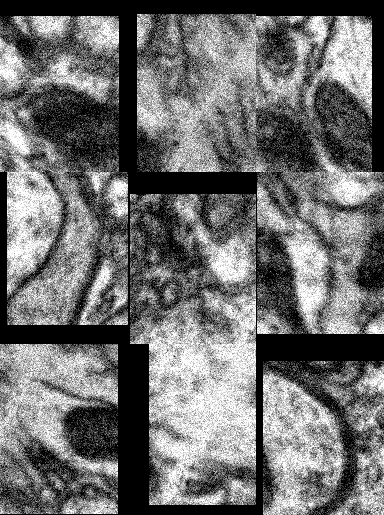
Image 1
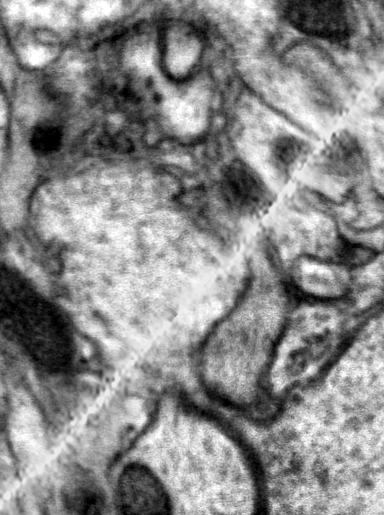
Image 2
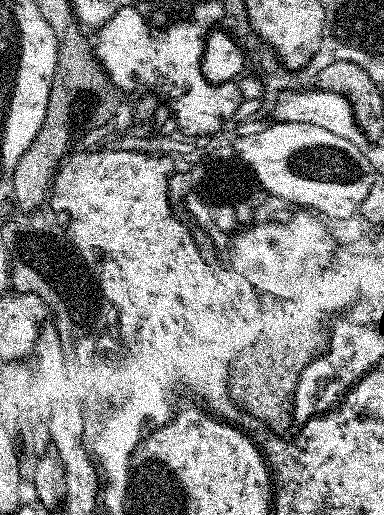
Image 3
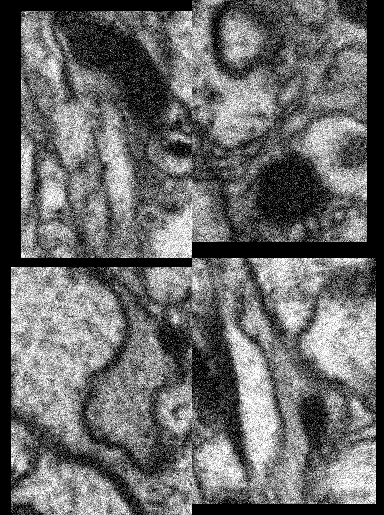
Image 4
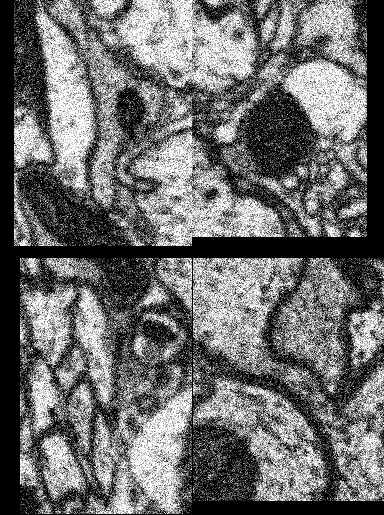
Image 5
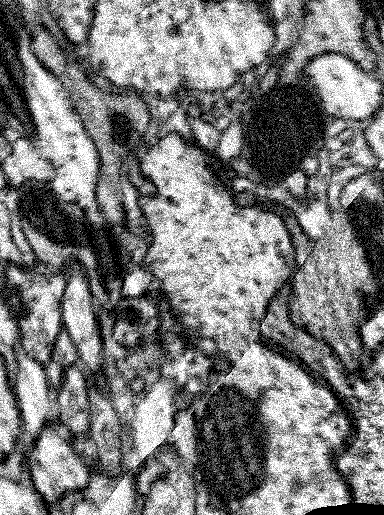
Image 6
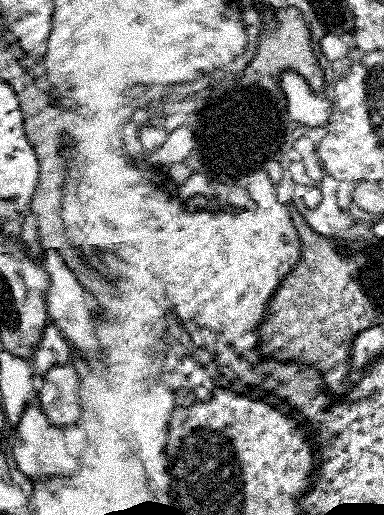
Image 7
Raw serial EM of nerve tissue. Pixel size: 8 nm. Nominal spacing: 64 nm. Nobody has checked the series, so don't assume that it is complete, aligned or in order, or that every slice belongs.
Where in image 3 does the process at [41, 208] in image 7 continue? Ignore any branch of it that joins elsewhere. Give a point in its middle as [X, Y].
[80, 102]

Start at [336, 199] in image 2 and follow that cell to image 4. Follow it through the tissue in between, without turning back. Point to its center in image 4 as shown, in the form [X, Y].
[351, 157]

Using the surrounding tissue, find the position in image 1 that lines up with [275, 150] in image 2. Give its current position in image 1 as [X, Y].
[68, 424]

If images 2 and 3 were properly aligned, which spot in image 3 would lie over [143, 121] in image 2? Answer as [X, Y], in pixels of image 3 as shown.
[170, 107]

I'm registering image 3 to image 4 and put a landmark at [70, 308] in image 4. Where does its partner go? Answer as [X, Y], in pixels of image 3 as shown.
[201, 285]

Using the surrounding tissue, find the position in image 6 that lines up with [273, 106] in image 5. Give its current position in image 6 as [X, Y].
[281, 98]

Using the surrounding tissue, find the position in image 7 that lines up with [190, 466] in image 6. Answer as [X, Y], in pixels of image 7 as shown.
[163, 490]

